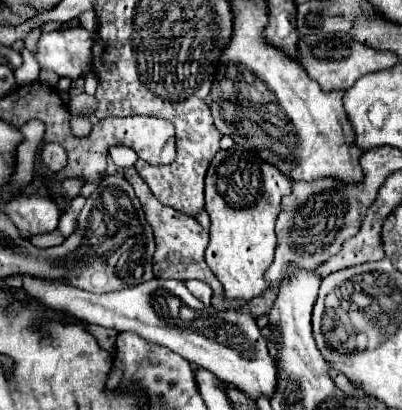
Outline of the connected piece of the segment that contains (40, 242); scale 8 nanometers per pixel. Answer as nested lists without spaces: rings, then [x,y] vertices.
[[[58,229],[50,234],[36,235],[30,238],[30,242],[39,248],[57,246],[63,243],[64,240],[64,236]]]

